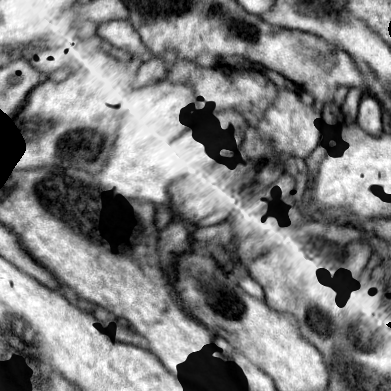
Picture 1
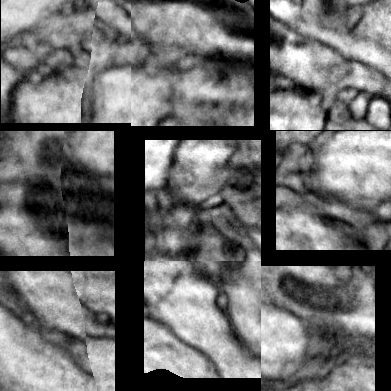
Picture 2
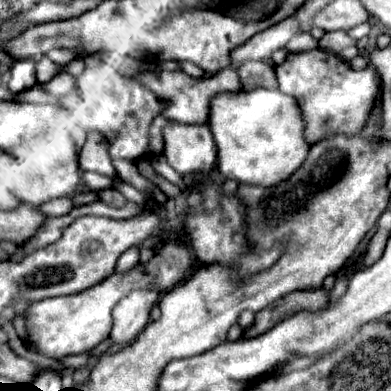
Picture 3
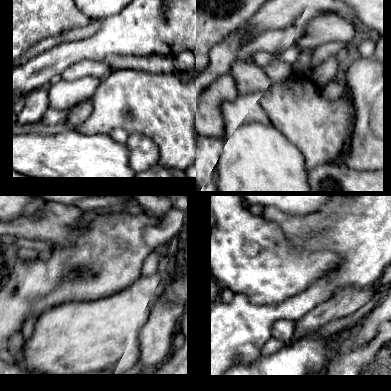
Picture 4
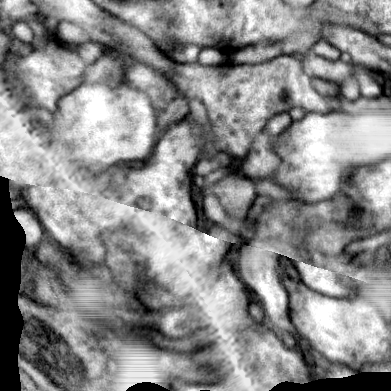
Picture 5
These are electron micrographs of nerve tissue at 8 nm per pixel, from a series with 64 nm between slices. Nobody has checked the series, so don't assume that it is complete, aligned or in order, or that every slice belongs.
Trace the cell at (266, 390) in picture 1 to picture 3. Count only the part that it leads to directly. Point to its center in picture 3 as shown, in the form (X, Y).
(132, 313)

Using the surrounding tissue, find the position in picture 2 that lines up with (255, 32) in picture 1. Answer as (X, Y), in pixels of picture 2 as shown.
(281, 39)

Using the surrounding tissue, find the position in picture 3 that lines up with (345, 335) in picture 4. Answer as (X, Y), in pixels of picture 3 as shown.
(316, 328)

